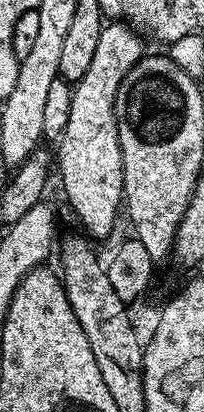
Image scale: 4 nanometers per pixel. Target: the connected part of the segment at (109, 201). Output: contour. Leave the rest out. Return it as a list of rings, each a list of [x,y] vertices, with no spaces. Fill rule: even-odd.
[[[110,20],[105,23],[100,32],[100,40],[96,44],[96,56],[92,56],[92,65],[88,68],[88,72],[84,72],[84,76],[73,87],[74,95],[72,96],[72,112],[68,115],[68,128],[64,132],[64,136],[57,143],[56,149],[56,170],[62,173],[62,190],[66,193],[68,201],[74,205],[74,214],[82,221],[82,226],[89,234],[91,239],[106,238],[114,230],[114,221],[117,220],[118,214],[120,218],[120,207],[124,202],[124,195],[122,193],[122,153],[120,152],[120,140],[118,139],[118,117],[114,111],[114,105],[116,104],[116,92],[120,88],[120,84],[124,80],[124,76],[128,76],[128,72],[132,72],[132,68],[139,60],[144,56],[144,49],[142,50],[142,42],[144,43],[143,35],[139,34],[133,26],[120,22],[117,20]]]

